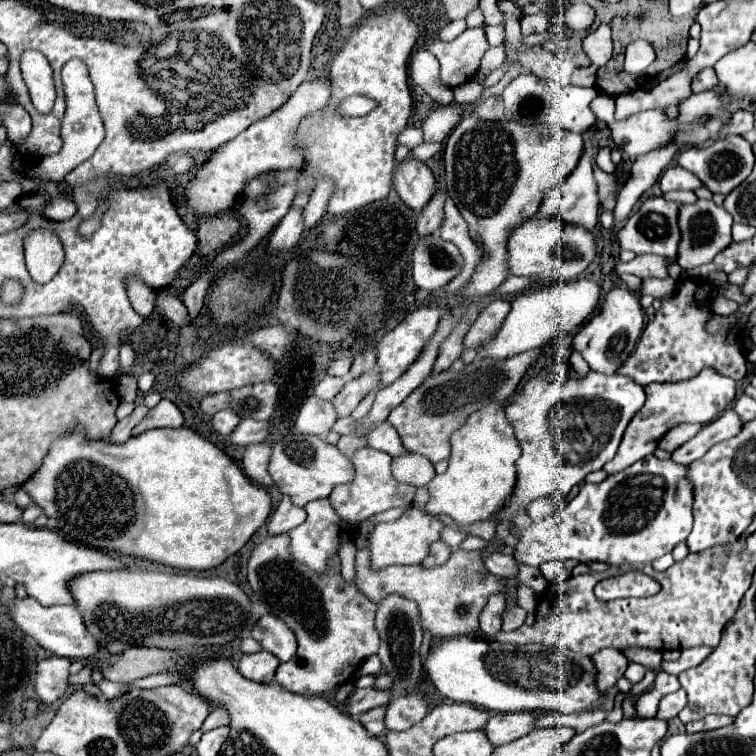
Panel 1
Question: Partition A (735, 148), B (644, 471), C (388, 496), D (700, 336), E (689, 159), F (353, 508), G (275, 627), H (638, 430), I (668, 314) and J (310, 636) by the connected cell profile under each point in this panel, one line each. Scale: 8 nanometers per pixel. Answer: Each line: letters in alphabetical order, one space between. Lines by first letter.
A E
B
C F
D I
G
H
J

